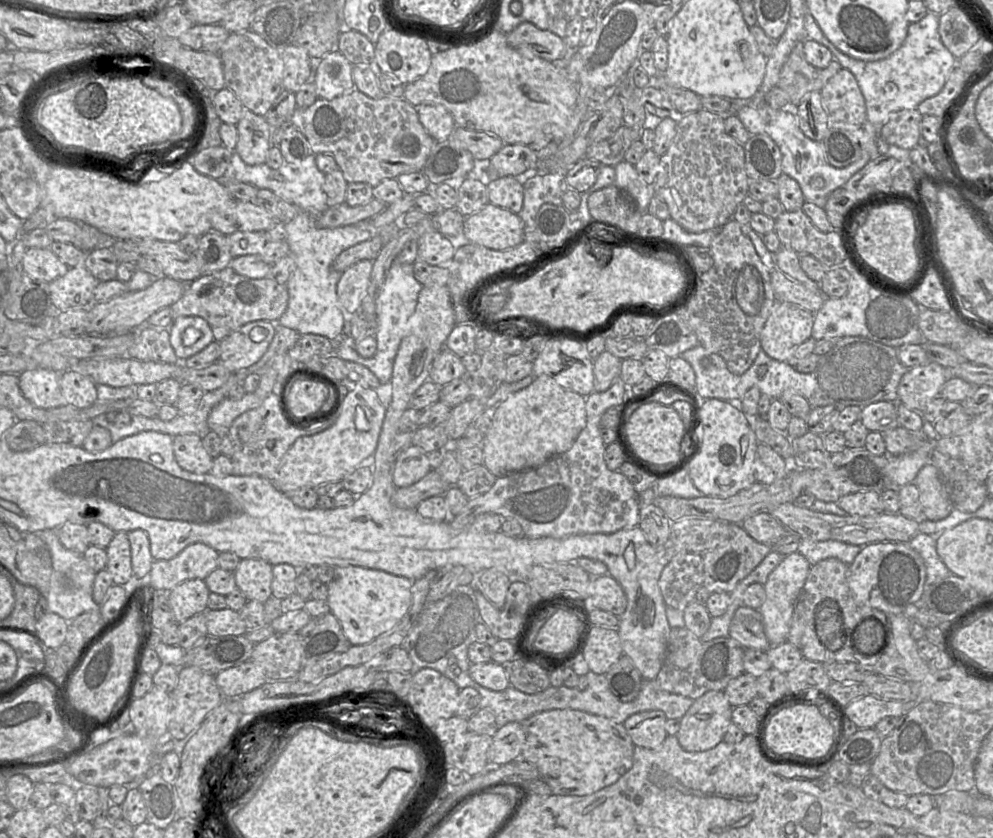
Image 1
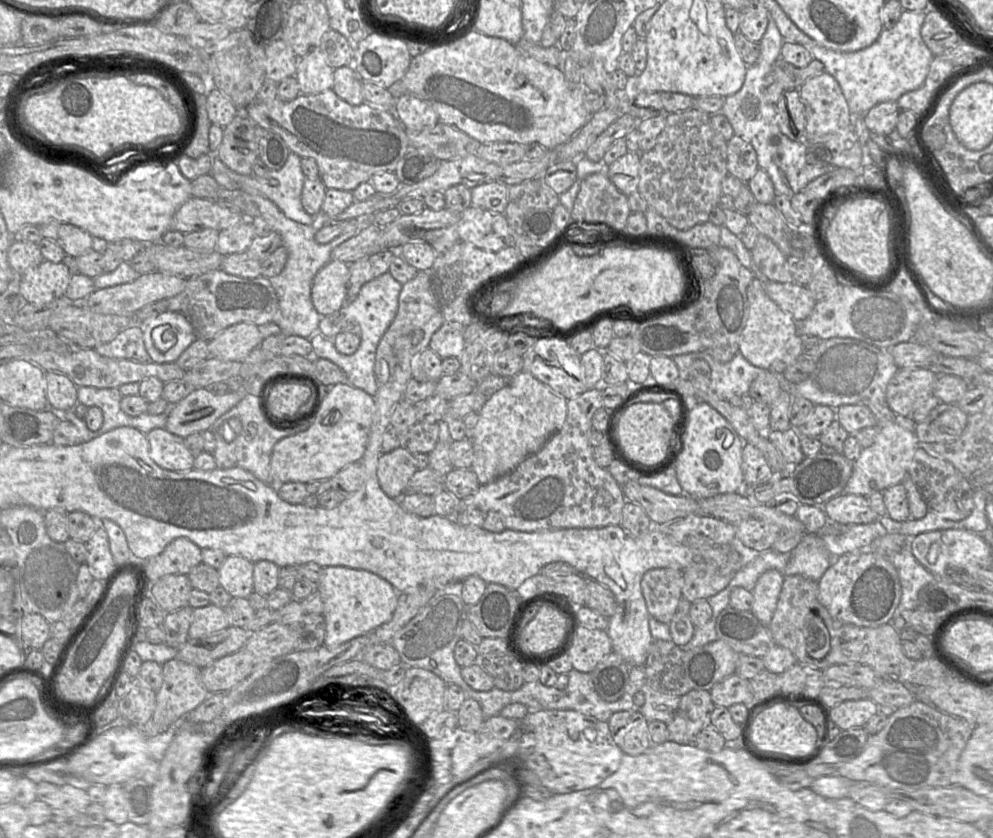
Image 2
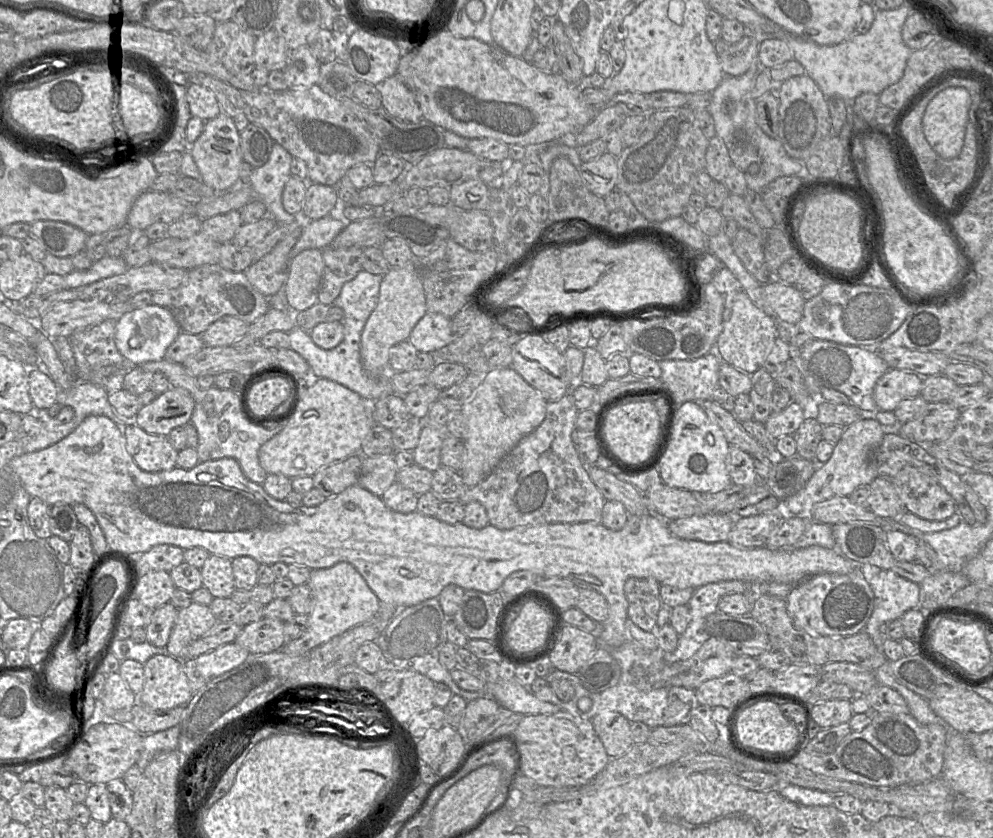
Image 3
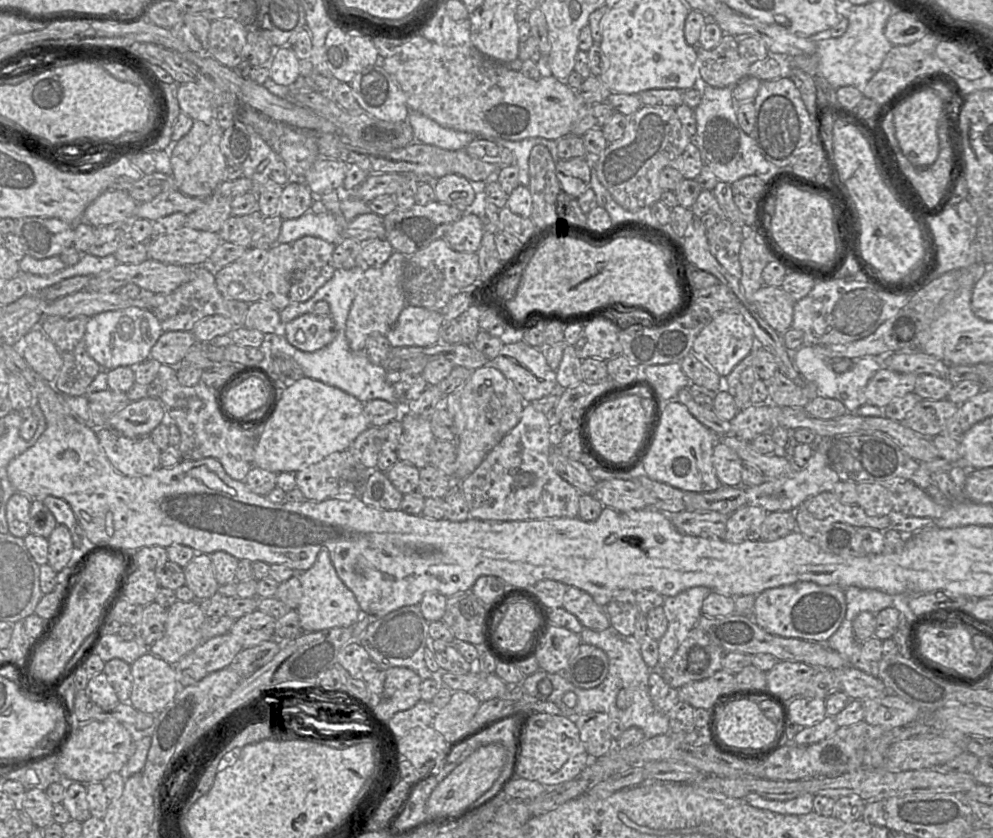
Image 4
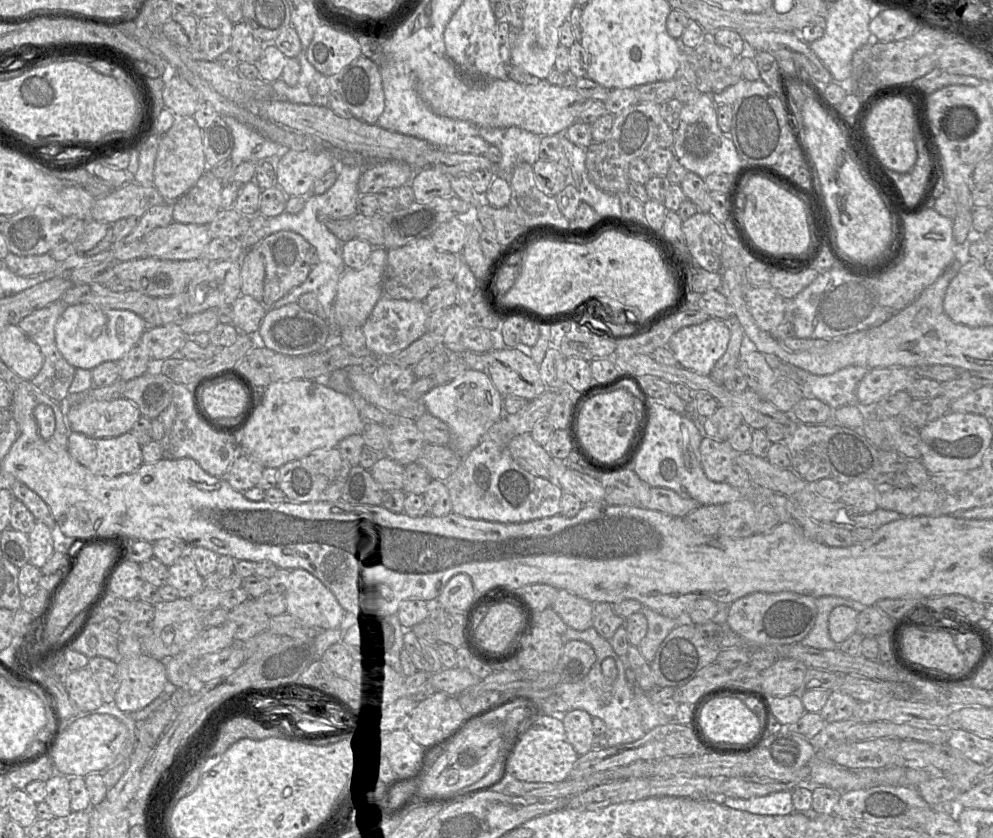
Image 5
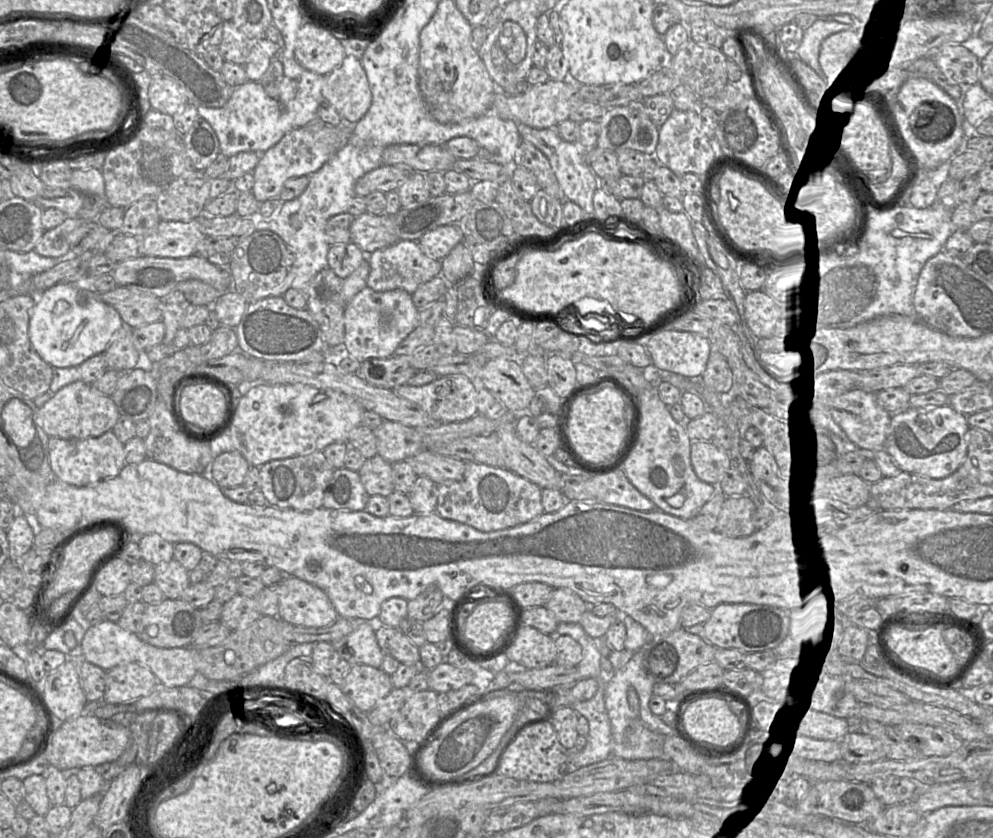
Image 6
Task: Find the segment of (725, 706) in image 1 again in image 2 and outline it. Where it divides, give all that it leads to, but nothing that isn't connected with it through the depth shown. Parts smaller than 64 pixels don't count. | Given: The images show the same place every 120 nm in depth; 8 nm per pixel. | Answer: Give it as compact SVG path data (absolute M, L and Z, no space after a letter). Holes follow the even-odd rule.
M691 690L680 696L672 720L667 723L669 740L682 745L692 745L696 736L710 725L710 715L715 708L707 690Z

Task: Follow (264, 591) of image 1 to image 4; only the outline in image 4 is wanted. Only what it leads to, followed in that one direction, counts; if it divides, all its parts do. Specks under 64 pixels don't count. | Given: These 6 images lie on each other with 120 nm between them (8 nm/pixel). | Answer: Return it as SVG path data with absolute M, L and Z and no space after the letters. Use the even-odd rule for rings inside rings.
M197 553L183 569L185 585L193 591L197 601L210 598L218 592L220 584L215 578L208 554Z

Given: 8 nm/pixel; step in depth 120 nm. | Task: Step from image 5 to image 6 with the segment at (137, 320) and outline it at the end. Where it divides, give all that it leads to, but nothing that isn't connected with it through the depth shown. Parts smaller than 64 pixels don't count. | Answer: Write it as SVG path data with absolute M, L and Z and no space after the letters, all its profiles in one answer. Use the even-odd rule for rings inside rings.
M89 281L86 284L57 284L36 295L29 319L29 339L38 355L53 368L78 367L88 358L103 354L113 334L123 325L118 311L100 299Z

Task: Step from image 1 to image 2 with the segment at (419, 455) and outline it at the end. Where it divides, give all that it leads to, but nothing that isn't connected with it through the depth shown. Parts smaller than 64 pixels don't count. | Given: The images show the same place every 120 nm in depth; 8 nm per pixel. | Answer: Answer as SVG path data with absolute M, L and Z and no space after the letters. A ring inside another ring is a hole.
M399 447L379 458L377 465L379 485L388 497L398 500L408 491L409 481L417 470L413 453L405 447Z

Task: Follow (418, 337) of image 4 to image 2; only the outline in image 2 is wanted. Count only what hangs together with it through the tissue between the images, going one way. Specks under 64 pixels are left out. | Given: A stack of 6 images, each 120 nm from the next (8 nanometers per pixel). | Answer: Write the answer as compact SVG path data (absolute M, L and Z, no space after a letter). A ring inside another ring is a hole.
M445 321L432 335L429 349L443 359L460 357L465 347L464 329L460 323Z

